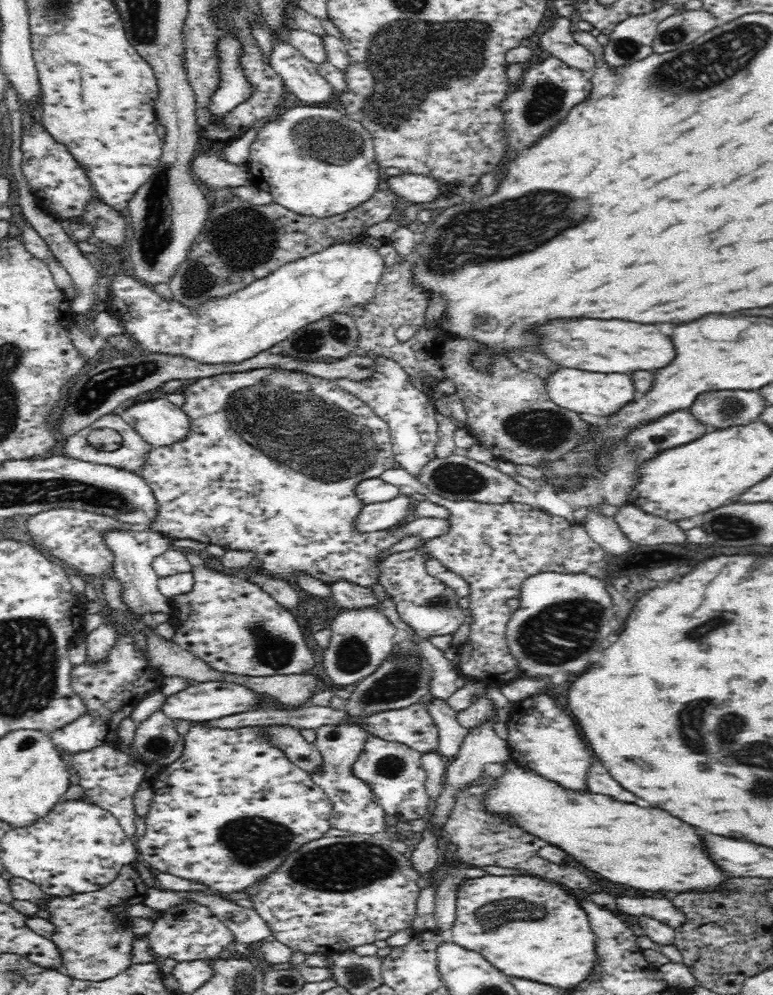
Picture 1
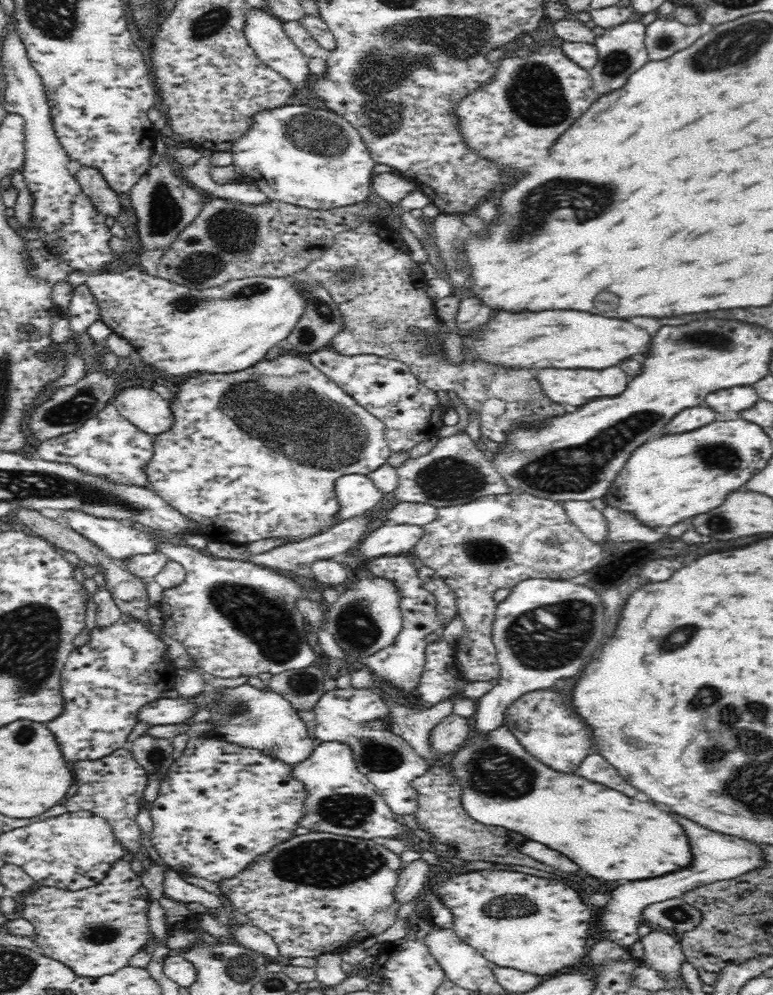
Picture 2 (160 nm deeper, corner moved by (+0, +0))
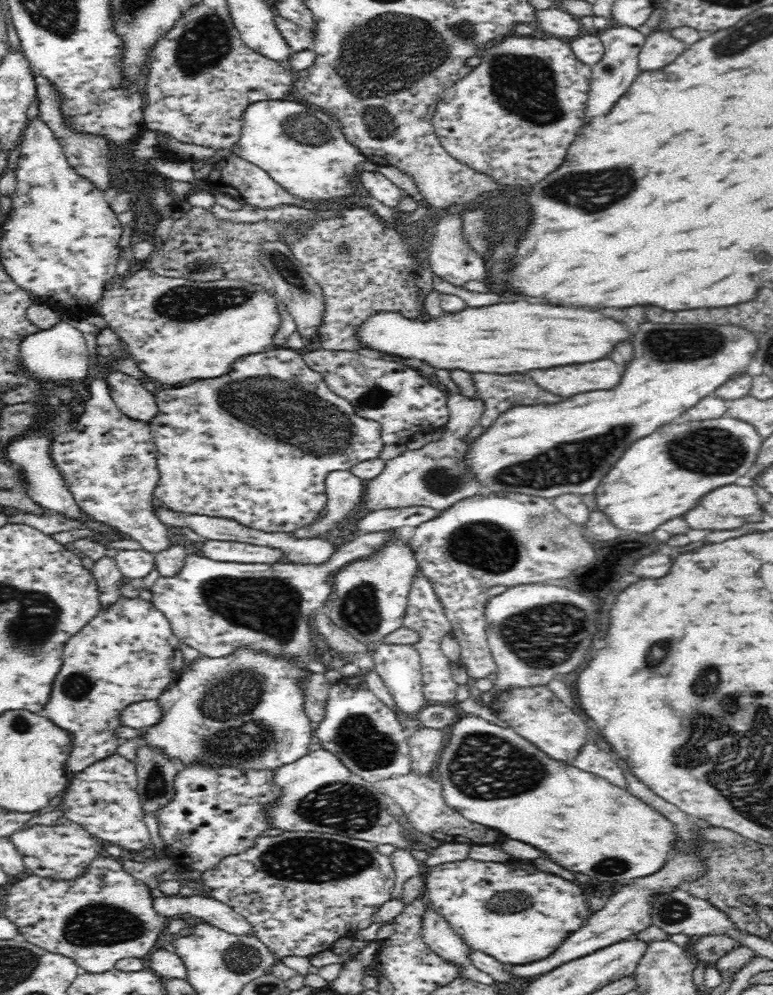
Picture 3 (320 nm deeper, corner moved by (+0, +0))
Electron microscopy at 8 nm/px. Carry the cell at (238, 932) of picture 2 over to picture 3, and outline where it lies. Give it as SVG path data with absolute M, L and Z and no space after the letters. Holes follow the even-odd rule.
M172 895L171 898L155 898L153 899L153 909L158 916L166 919L168 916L178 914L195 915L202 918L204 923L211 924L234 936L256 936L254 926L242 915L209 896Z

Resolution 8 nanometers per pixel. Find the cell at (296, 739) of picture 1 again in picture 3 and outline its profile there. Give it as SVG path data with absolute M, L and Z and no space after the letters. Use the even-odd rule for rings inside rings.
M236 650L232 656L228 658L205 658L201 656L194 660L189 666L184 665L180 677L158 698L160 705L164 710L164 719L156 726L150 726L146 730L146 734L142 736L146 744L149 746L158 746L165 750L168 757L182 761L182 764L191 763L192 761L200 761L202 763L218 763L218 765L240 765L240 767L272 767L278 769L281 766L290 764L295 760L303 758L309 754L310 745L315 742L311 721L304 713L304 699L302 699L302 691L298 689L298 680L302 675L310 673L307 669L296 666L298 660L281 660L281 658L270 658L267 654L255 654L251 650Z

